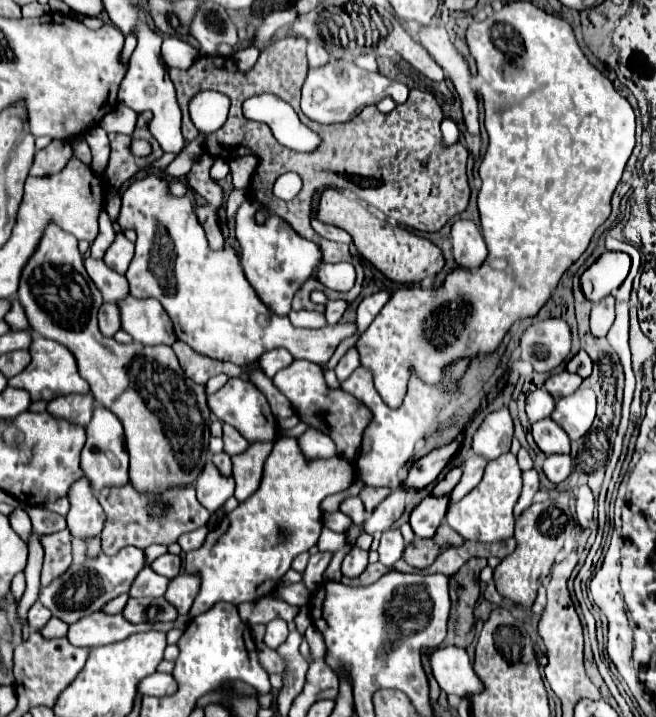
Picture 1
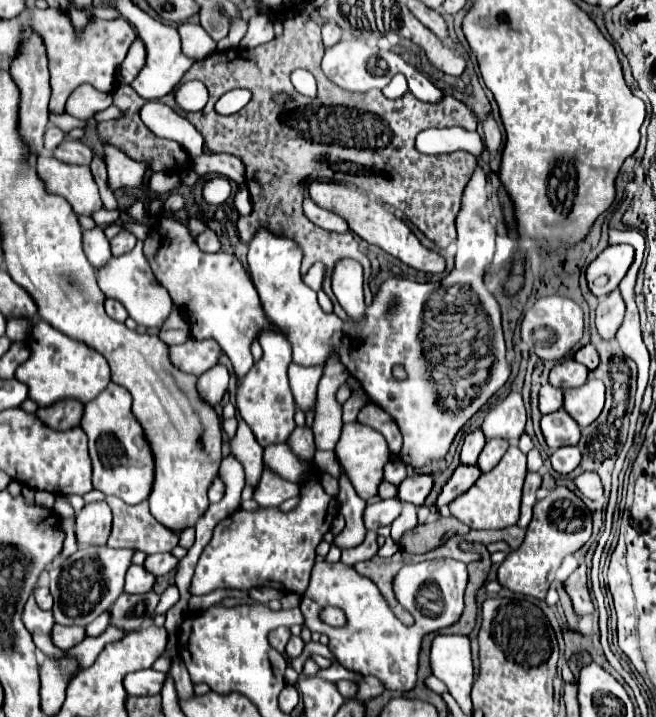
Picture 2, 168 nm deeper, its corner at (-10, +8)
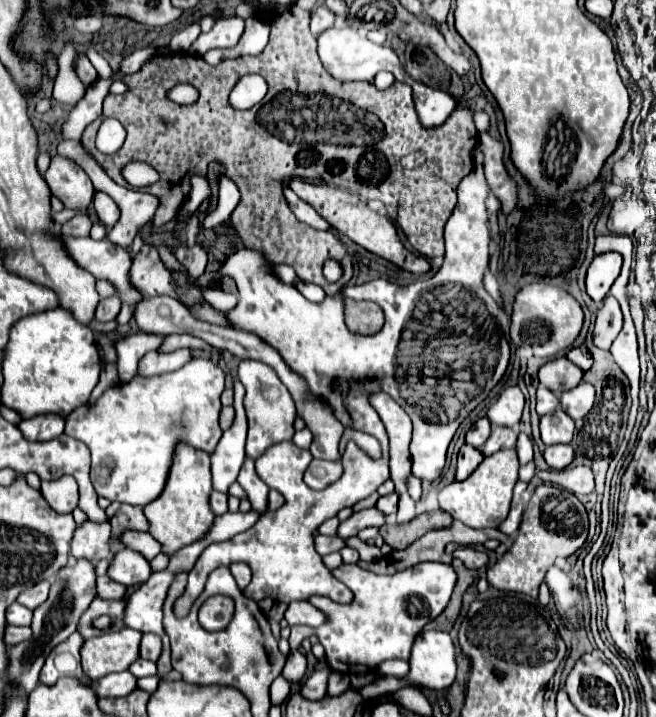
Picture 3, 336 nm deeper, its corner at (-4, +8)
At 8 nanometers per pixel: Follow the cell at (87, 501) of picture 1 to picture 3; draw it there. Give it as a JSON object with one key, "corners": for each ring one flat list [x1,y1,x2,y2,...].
{"corners":[[87,520,81,528,75,530,75,536,71,540,73,558,89,558,89,562,99,562,107,558,111,554,109,536,111,536,109,522,97,524]]}

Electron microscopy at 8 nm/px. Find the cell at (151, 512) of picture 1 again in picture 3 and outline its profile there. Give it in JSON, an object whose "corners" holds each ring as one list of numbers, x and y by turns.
{"corners":[[111,502,111,506,107,508,107,516,109,516,109,522,111,522,111,526,113,526,113,536,111,536,111,540,109,540,113,552,125,548,125,546,117,540,119,532,123,532,123,530,149,530,149,520,145,518,141,506]]}

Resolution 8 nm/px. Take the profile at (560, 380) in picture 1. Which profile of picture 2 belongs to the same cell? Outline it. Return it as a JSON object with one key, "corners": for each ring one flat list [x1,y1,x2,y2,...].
{"corners":[[565,360,557,366,553,366,553,370,549,372,549,384,553,384,555,388,567,390,567,388,577,388,581,384,585,384,589,370,575,362,575,360]]}

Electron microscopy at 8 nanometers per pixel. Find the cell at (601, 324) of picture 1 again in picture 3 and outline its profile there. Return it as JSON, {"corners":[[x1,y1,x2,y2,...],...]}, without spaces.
{"corners":[[607,296,603,300,601,310,597,312,597,320,595,320,595,328,593,328,593,342,597,344,597,348,609,350,613,340,621,332,621,326,623,326,621,308,613,296]]}

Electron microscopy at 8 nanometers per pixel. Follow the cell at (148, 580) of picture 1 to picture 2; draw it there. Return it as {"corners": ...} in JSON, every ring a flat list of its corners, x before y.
{"corners":[[133,564,126,572,124,592,127,594,145,594,149,592,156,582,156,577,149,574,143,566]]}

